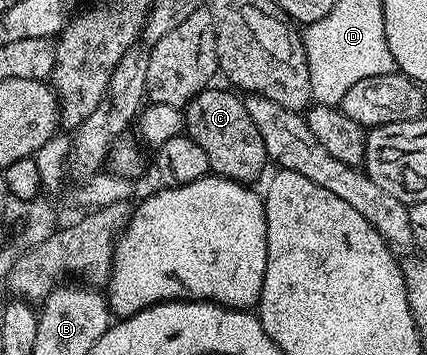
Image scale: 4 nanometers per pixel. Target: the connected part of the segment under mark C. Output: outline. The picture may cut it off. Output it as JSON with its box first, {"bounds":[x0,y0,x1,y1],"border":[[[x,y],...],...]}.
{"bounds":[185,85,269,185],"border":[[[212,85],[189,100],[185,108],[185,134],[201,145],[214,174],[251,185],[269,167],[265,141],[261,141],[261,133],[257,133],[257,125],[253,125],[253,117],[249,117],[243,99],[234,90],[226,90]]]}

